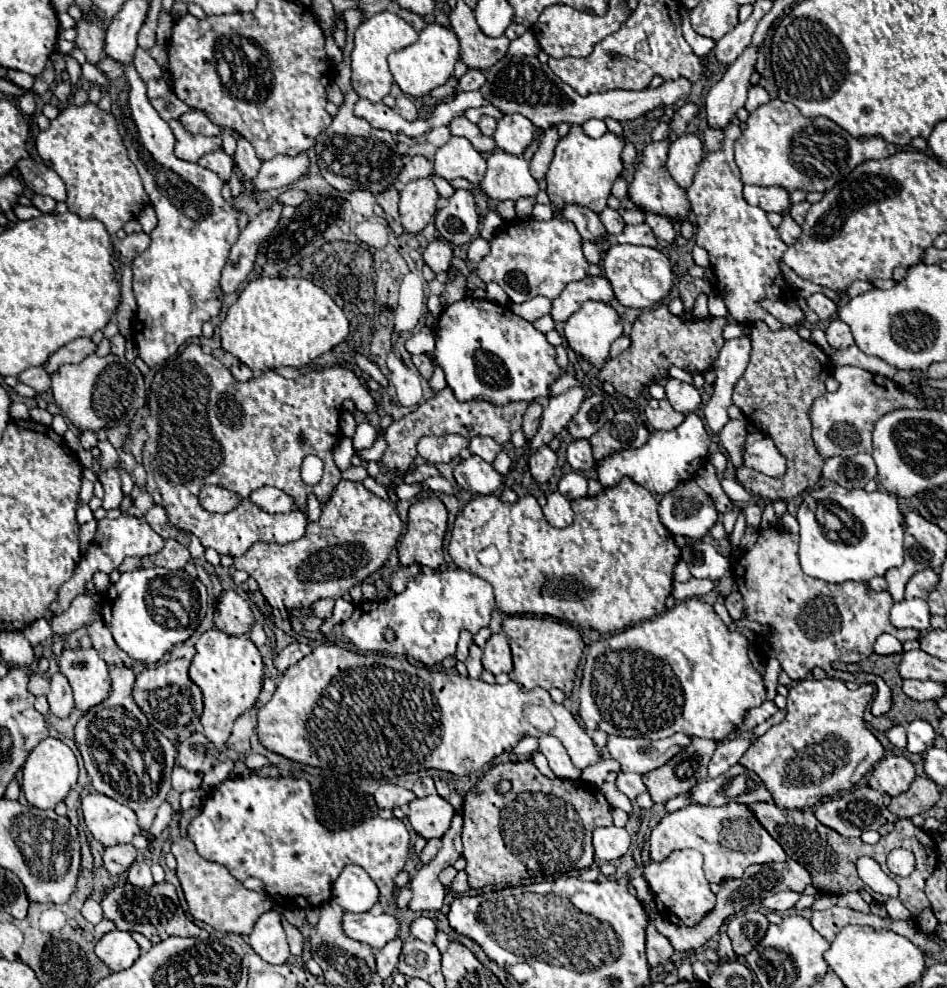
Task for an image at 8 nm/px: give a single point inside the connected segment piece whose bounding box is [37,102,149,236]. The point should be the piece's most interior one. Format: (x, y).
(82, 142)

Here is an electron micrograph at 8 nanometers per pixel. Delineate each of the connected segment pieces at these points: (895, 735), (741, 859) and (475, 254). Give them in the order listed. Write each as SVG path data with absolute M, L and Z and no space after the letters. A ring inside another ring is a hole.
M895 726L895 728L891 728L891 730L887 732L887 738L889 738L889 742L891 742L893 746L897 746L897 748L905 748L905 744L907 744L905 730L903 730L901 726Z
M689 804L683 810L669 812L651 832L651 860L665 860L669 852L679 848L693 848L705 856L705 876L709 882L721 884L727 878L741 878L751 864L785 862L783 848L755 822L747 806L727 804L719 808Z
M477 236L477 238L471 242L471 246L469 246L467 258L473 260L473 262L479 262L479 260L483 260L483 258L489 254L489 250L491 250L491 242L485 240L485 238L481 238L481 236Z

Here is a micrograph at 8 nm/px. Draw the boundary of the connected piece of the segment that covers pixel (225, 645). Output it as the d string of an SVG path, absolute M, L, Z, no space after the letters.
M213 628L201 634L197 640L197 654L191 660L189 678L203 692L203 714L201 724L205 728L205 736L215 744L217 752L227 748L227 740L231 736L233 722L255 706L261 682L263 682L263 660L257 646L247 636L227 636L221 630Z

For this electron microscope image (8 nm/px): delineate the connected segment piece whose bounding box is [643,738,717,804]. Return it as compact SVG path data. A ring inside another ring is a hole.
M691 738L691 742L675 754L661 768L647 772L643 782L655 804L665 804L667 800L685 794L701 778L707 776L709 760L715 752L715 742L707 738Z

